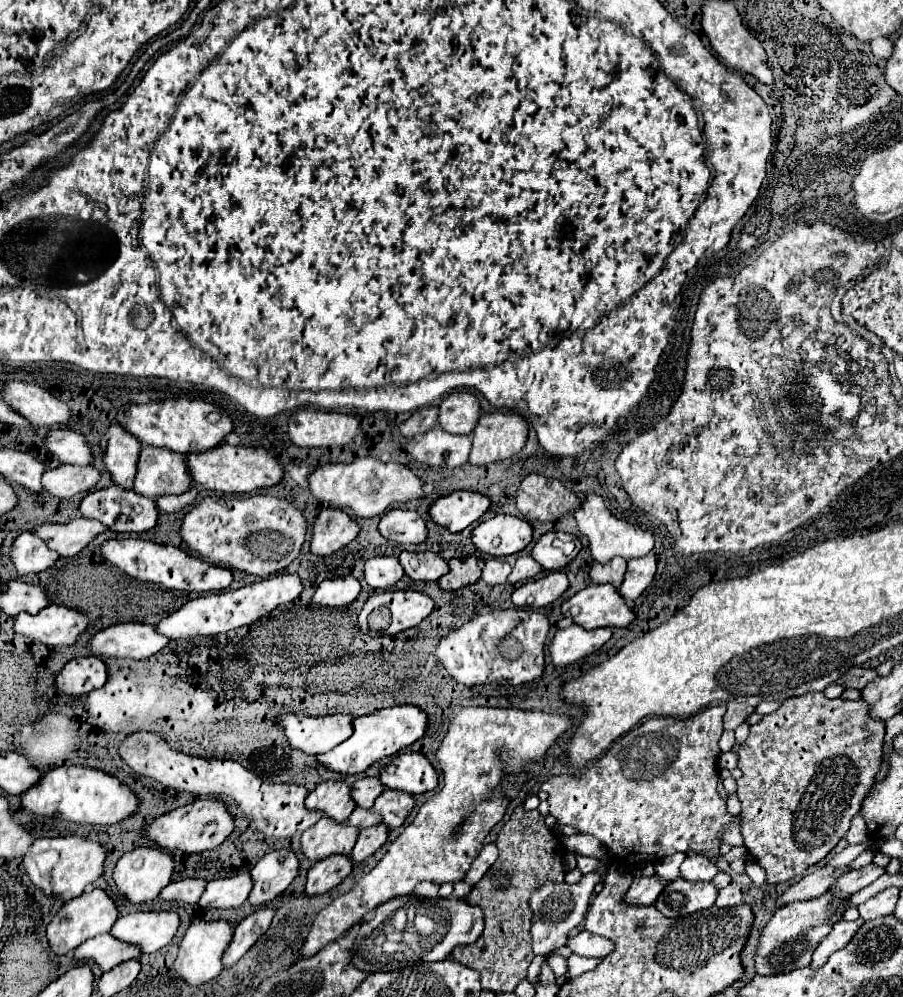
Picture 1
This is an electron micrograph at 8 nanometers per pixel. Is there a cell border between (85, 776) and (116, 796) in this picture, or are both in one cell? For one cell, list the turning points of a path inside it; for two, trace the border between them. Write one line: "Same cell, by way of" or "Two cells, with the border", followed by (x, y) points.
Same cell, by way of (101, 784)

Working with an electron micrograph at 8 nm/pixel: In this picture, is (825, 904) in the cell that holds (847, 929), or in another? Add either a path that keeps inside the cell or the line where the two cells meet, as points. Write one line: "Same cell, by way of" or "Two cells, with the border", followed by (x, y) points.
Two cells, with the border (810, 966), (812, 962), (812, 955), (814, 954), (814, 951), (818, 948), (818, 945), (832, 932), (834, 925), (838, 923), (838, 921), (842, 920)

